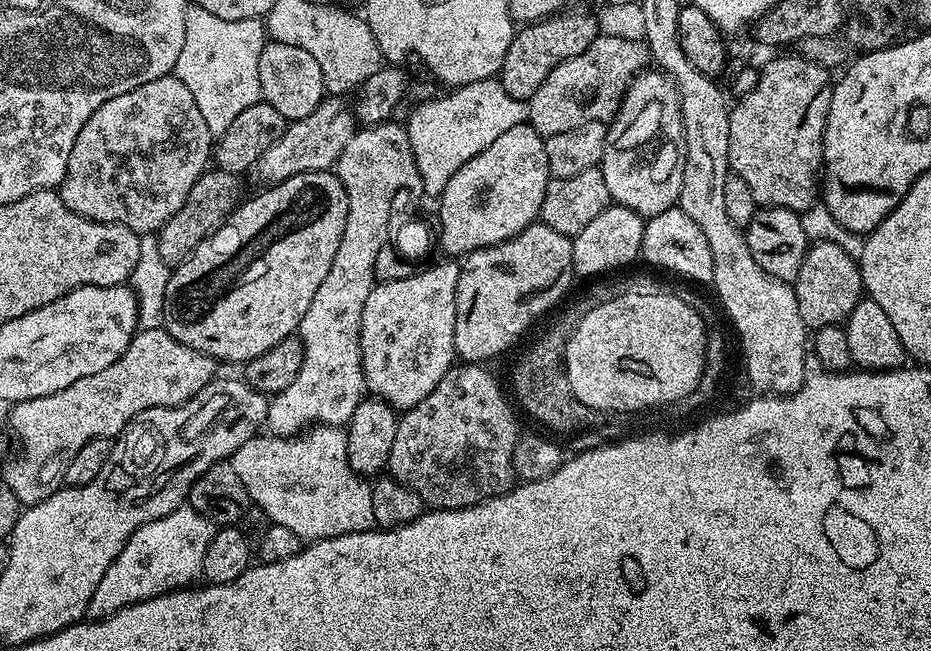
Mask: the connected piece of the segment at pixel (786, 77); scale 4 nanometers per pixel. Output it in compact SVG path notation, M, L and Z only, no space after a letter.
M780 56L760 68L758 86L750 94L739 97L728 113L730 122L729 169L754 194L757 205L766 208L785 208L803 214L818 200L824 166L824 131L834 87L829 69L810 62L805 56Z

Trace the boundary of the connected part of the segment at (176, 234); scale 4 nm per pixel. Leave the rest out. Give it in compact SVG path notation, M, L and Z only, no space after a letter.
M206 170L200 175L198 182L194 182L194 187L190 189L190 194L186 194L186 202L182 202L182 210L178 210L174 218L165 222L156 236L162 262L170 266L182 263L207 236L211 236L227 220L232 209L238 204L236 180L237 177L233 173L219 170Z

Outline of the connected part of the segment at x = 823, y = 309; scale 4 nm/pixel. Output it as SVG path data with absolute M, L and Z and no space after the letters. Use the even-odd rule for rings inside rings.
M825 240L813 243L809 247L806 258L802 262L802 270L798 270L794 287L798 314L805 328L809 330L835 324L843 325L854 310L854 306L858 306L864 292L859 263L853 256L846 254L842 246L834 246Z

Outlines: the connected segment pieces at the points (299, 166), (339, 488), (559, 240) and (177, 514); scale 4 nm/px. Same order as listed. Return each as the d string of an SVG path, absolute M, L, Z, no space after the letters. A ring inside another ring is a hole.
M325 98L315 110L306 114L306 118L291 121L285 127L282 138L278 138L278 142L274 142L274 146L270 146L270 150L266 150L262 158L258 158L254 172L265 180L265 185L281 184L294 174L322 172L335 165L354 131L354 122L349 115L336 116L335 103L337 104L335 99Z
M312 426L293 436L257 434L252 436L230 457L235 473L248 491L248 499L260 507L271 523L286 526L298 534L301 542L329 540L355 532L371 532L377 527L371 483L350 466L346 446L348 434L340 426Z
M539 222L514 238L467 253L460 264L456 291L457 357L464 362L488 362L484 360L502 355L543 312L563 298L571 280L571 239Z
M182 506L134 530L125 548L94 590L87 608L87 619L104 620L129 604L149 600L152 596L164 596L199 581L202 562L206 558L206 546L210 546L213 531L213 521L189 506Z

